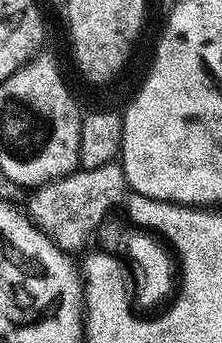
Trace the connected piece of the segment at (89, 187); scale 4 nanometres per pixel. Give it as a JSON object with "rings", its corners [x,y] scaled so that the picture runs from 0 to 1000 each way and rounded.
{"rings":[[[500,475],[410,493],[356,487],[329,504],[221,528],[207,539],[167,542],[140,560],[153,566],[140,569],[135,589],[108,598],[108,609],[171,671],[239,714],[257,714],[288,738],[333,743],[405,688],[410,700],[446,676],[459,647],[500,630],[495,606],[532,583],[532,595],[554,583],[572,551],[545,478]]]}

